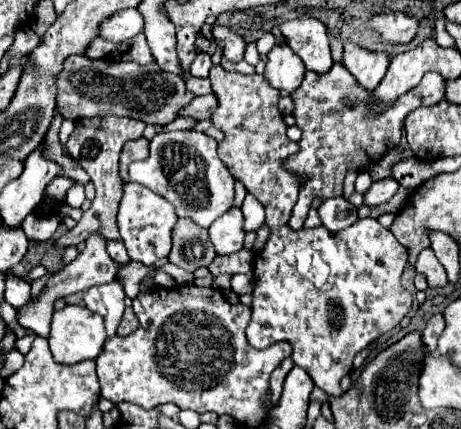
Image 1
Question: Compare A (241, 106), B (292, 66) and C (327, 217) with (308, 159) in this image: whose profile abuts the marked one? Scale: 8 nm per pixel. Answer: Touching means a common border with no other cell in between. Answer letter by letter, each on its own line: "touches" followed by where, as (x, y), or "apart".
A: touches (296, 175)
B: touches (301, 82)
C: touches (332, 196)

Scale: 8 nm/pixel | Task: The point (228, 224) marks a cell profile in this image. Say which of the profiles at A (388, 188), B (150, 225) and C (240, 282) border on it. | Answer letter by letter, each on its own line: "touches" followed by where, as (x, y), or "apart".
A: apart
B: apart
C: apart

